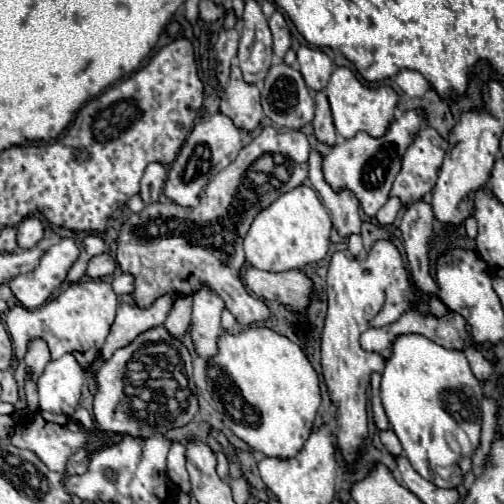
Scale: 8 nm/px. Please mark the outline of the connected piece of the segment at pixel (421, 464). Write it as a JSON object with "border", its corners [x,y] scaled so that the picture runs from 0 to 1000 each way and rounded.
{"border":[[[835,663],[792,667],[780,679],[780,702],[756,746],[756,794],[808,913],[843,952],[863,960],[859,937],[871,925],[899,929],[915,917],[915,885],[903,873],[907,849],[919,849],[931,873],[950,885],[954,778],[954,758],[935,738],[919,698],[887,694]]]}

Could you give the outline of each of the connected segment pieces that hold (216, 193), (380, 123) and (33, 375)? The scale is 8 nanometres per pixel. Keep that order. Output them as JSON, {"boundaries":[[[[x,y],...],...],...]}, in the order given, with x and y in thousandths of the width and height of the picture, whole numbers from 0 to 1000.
{"boundaries":[[[[522,254],[518,266],[486,290],[470,317],[438,337],[407,373],[407,385],[387,413],[359,413],[355,405],[327,401],[327,405],[296,405],[284,421],[264,425],[236,456],[232,472],[232,500],[228,512],[248,544],[268,552],[268,607],[296,611],[315,587],[335,583],[343,595],[355,587],[371,587],[391,579],[399,567],[415,567],[427,583],[435,583],[446,599],[446,611],[466,627],[466,635],[482,647],[498,647],[506,639],[526,639],[534,631],[534,611],[522,595],[502,591],[490,583],[474,536],[486,524],[482,504],[482,472],[494,460],[494,448],[510,433],[518,417],[538,409],[554,389],[589,373],[609,353],[609,313],[613,313],[613,282],[601,262],[554,262],[550,254]]],[[[669,135],[657,147],[645,187],[657,206],[669,266],[681,274],[700,274],[708,262],[728,262],[740,274],[756,274],[768,266],[776,242],[784,238],[780,222],[788,210],[788,187],[772,171],[760,171],[760,175],[720,171],[692,135]]],[[[69,675],[58,683],[58,698],[50,706],[50,726],[58,730],[58,742],[54,742],[54,754],[65,754],[73,758],[77,746],[89,738],[89,726],[97,722],[101,706],[97,706],[97,694],[93,694],[93,683],[81,679],[81,675]]]]}

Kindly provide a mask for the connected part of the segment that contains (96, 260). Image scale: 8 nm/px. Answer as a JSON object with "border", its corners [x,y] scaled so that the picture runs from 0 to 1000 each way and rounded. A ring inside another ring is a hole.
{"border":[[[196,504],[196,508],[185,508],[177,516],[177,528],[173,528],[173,548],[177,552],[212,552],[228,540],[228,512],[220,504]]]}

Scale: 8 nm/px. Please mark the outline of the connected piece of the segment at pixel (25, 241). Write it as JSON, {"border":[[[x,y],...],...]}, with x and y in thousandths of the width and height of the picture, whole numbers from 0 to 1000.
{"border":[[[69,429],[50,433],[34,448],[34,484],[38,484],[38,492],[65,492],[81,472],[85,472],[85,444]]]}

